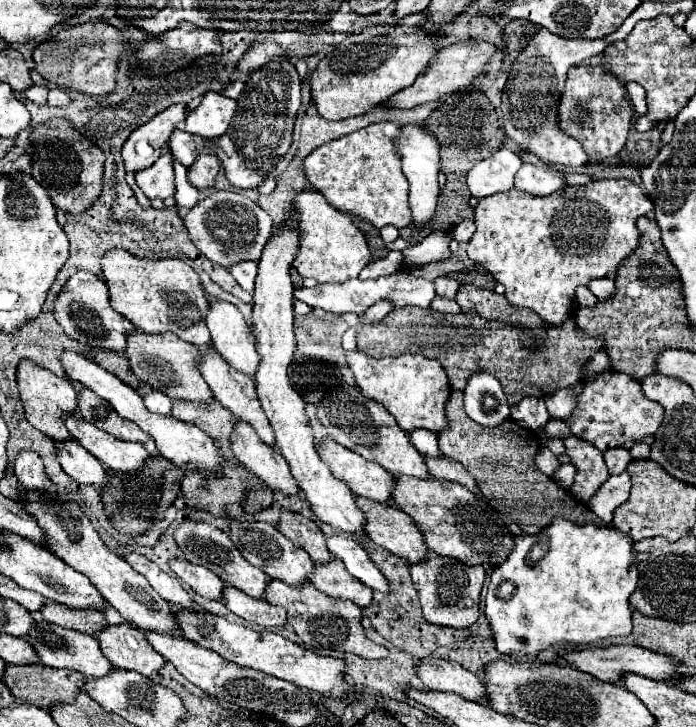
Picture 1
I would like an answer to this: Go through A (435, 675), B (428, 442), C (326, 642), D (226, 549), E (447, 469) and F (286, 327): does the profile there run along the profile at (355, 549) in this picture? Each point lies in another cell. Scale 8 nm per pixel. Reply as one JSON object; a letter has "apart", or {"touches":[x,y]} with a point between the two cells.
{"A":"apart","B":"apart","C":"apart","D":"apart","E":"apart","F":{"touches":[359,541]}}

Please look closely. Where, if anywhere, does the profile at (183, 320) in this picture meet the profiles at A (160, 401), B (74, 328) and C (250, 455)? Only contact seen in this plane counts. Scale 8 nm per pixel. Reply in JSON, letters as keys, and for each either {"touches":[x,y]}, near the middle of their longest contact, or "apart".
{"A":"apart","B":{"touches":[114,308]},"C":"apart"}

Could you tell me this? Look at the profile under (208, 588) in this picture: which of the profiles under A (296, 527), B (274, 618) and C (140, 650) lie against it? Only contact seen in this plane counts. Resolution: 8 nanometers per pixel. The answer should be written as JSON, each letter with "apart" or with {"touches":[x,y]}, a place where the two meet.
{"A":"apart","B":{"touches":[222,593]},"C":"apart"}

